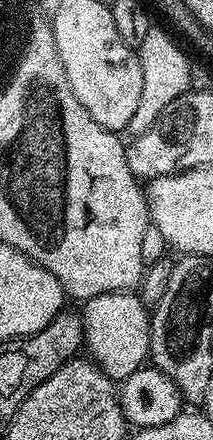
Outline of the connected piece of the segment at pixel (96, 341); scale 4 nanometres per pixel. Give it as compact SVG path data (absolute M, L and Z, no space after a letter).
M136 291L99 294L84 301L80 313L85 327L84 351L102 372L108 374L110 380L126 380L131 374L135 374L135 370L146 367L149 360L151 312Z

